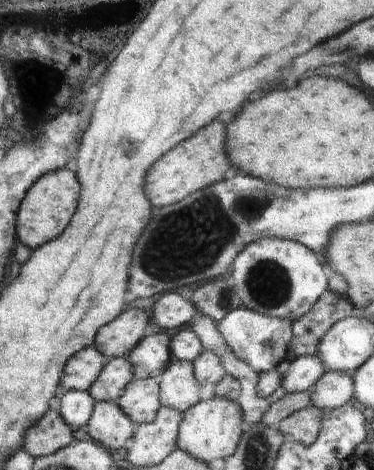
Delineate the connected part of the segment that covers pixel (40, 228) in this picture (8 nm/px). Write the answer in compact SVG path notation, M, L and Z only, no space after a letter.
M58 169L62 173L44 173L39 177L26 193L18 210L18 237L22 243L30 245L32 249L58 237L70 223L72 213L78 207L80 199L80 183L76 175L68 169Z

